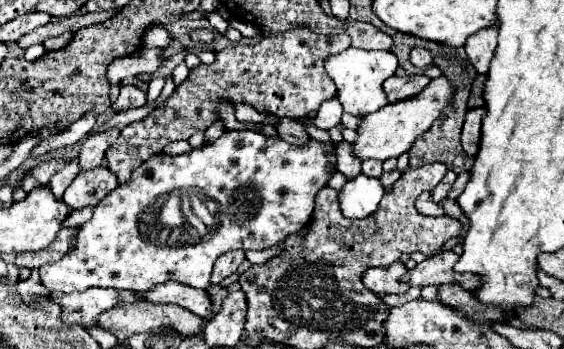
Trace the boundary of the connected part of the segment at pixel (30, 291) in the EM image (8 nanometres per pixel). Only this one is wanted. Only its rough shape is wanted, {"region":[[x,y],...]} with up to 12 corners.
{"region":[[39,269],[31,270],[17,291],[27,305],[50,295],[40,283]]}

